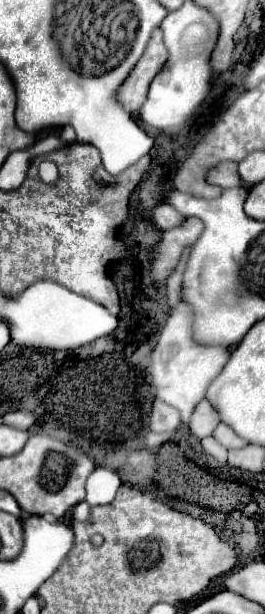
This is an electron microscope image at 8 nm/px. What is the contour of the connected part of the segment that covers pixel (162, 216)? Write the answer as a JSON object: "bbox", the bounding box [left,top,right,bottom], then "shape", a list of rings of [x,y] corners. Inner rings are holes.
{"bbox":[152,203,186,231],"shape":[[[160,203],[152,209],[152,215],[154,215],[154,221],[156,225],[162,229],[162,231],[168,231],[172,227],[178,227],[182,223],[182,219],[186,219],[184,215],[180,215],[174,207],[166,205],[166,203]]]}

